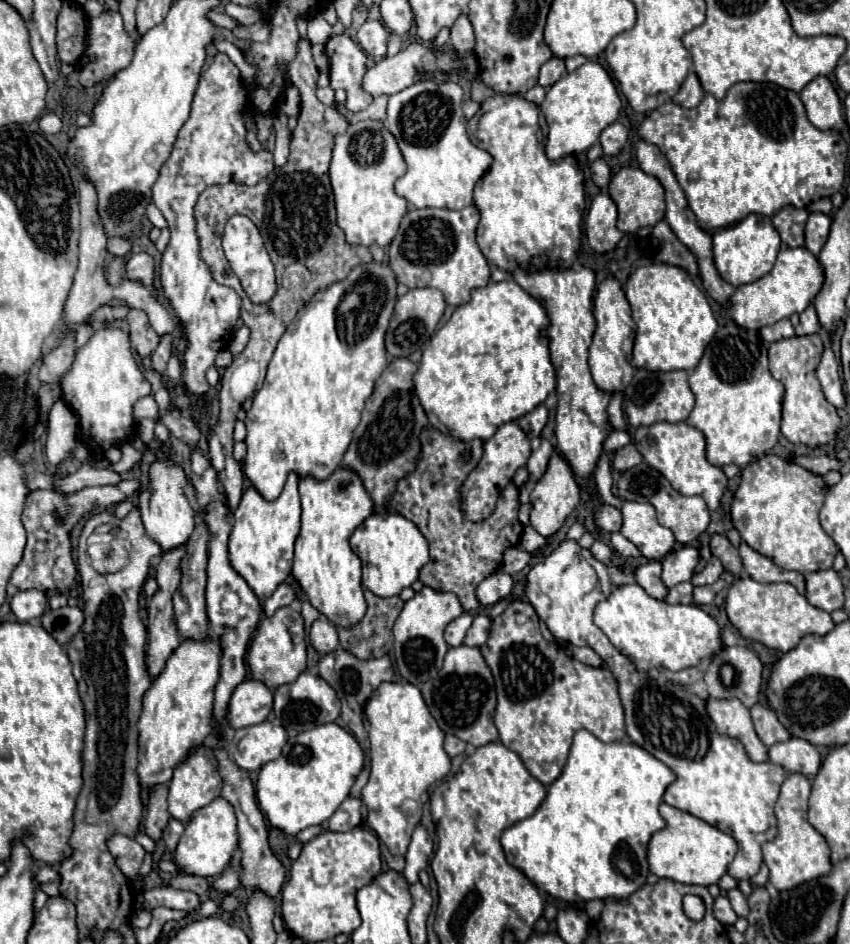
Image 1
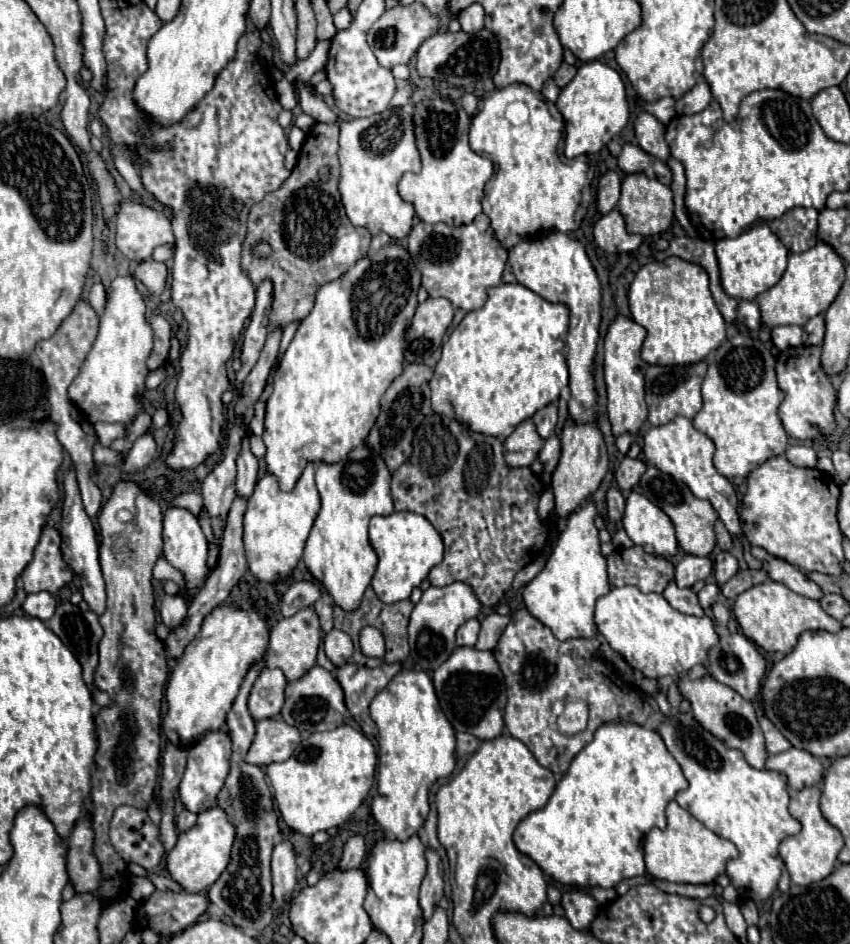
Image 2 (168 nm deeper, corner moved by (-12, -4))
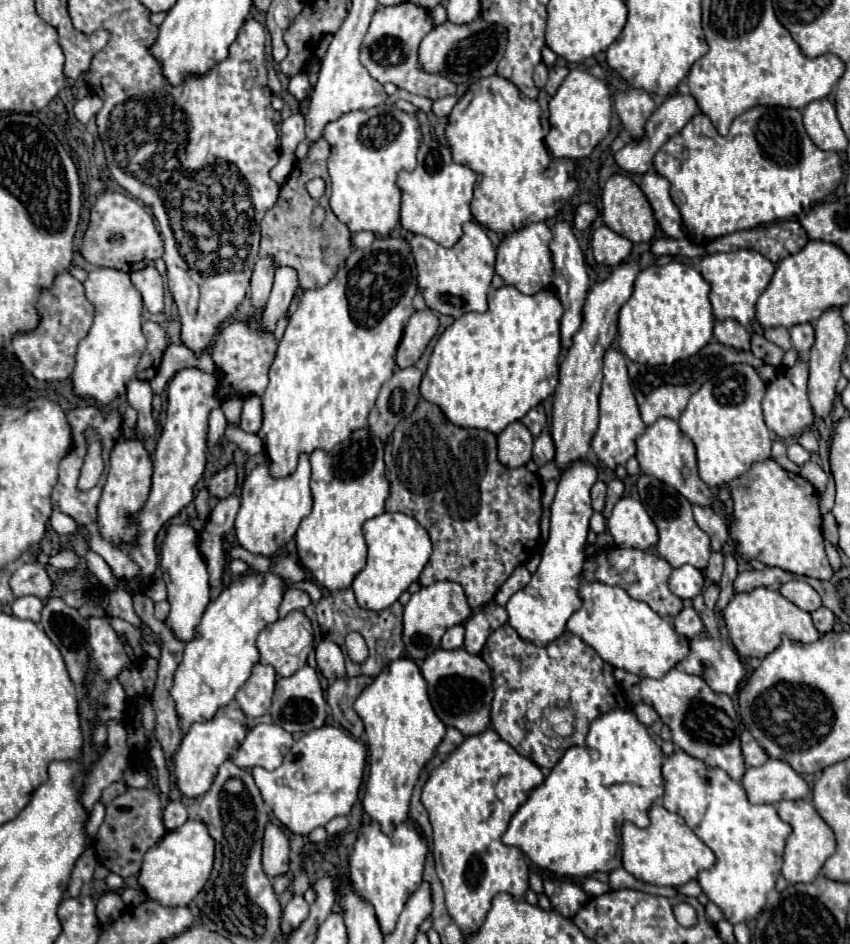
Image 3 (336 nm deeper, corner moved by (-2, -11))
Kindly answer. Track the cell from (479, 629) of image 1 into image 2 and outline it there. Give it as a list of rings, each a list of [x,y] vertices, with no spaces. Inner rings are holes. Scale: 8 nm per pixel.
[[[489,614],[483,622],[481,622],[481,632],[479,632],[479,640],[475,644],[477,650],[493,650],[497,646],[497,640],[501,638],[501,632],[505,630],[507,622],[511,616],[499,616],[499,614]]]

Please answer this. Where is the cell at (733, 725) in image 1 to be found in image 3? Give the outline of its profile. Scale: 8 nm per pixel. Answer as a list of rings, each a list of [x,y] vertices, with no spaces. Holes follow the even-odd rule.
[[[673,667],[663,679],[641,679],[629,691],[631,703],[645,703],[657,711],[661,721],[671,729],[673,743],[687,755],[701,759],[707,767],[721,767],[731,779],[741,779],[745,763],[739,747],[741,721],[735,713],[733,701],[727,695],[715,695],[711,687],[697,675],[687,675],[683,669]]]

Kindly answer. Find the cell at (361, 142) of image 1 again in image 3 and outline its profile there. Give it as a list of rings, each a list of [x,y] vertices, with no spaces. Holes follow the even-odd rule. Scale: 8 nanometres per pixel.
[[[379,105],[371,111],[351,111],[325,127],[323,137],[331,145],[329,177],[331,177],[331,209],[349,227],[351,233],[373,231],[375,235],[389,235],[399,223],[401,189],[397,187],[397,175],[401,169],[409,171],[417,165],[415,153],[421,143],[421,129],[417,119],[393,105]]]

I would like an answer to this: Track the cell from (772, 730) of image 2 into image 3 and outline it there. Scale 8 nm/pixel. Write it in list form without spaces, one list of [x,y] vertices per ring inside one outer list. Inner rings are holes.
[[[741,731],[741,753],[747,767],[759,767],[769,759],[767,753],[759,747],[759,743],[751,737],[749,731]]]

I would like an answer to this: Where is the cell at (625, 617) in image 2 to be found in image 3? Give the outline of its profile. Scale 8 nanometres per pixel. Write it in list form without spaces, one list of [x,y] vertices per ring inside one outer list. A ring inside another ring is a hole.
[[[581,581],[577,595],[581,599],[581,607],[569,617],[567,629],[593,647],[605,663],[639,677],[661,679],[687,655],[687,639],[681,637],[673,625],[659,617],[647,603],[631,599],[625,589],[599,581]]]

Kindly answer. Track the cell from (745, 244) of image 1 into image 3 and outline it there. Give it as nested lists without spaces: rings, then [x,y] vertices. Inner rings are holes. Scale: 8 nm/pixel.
[[[739,249],[733,253],[713,253],[705,255],[699,265],[701,275],[711,283],[711,305],[715,319],[735,319],[741,325],[751,325],[755,321],[755,301],[769,285],[775,267],[773,263],[757,251]]]

